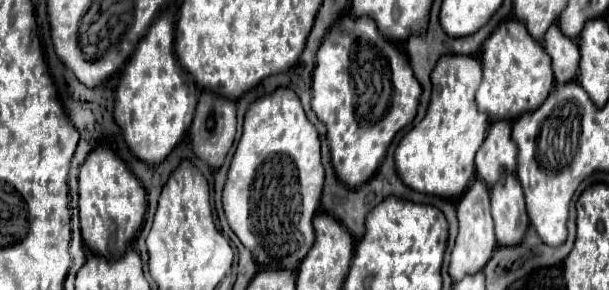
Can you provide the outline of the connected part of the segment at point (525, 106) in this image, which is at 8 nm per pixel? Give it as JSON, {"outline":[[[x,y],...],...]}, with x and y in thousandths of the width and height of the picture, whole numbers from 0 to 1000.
{"outline":[[[833,69],[826,76],[800,138],[790,179],[793,283],[783,310],[783,372],[796,386],[810,421],[833,414],[842,421],[862,386],[882,379],[908,303],[908,248],[901,186],[885,145],[869,131],[869,110],[856,76]]]}

